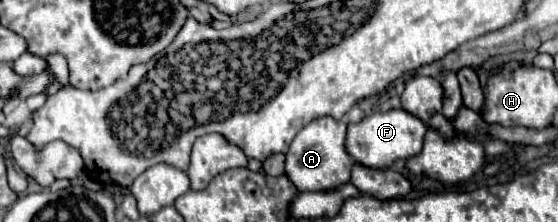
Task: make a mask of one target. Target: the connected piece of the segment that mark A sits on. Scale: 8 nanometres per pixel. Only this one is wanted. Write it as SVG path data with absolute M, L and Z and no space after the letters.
M327 116L313 120L293 138L287 152L285 174L299 192L319 192L349 182L353 160L345 150L345 130L347 126L343 122Z

